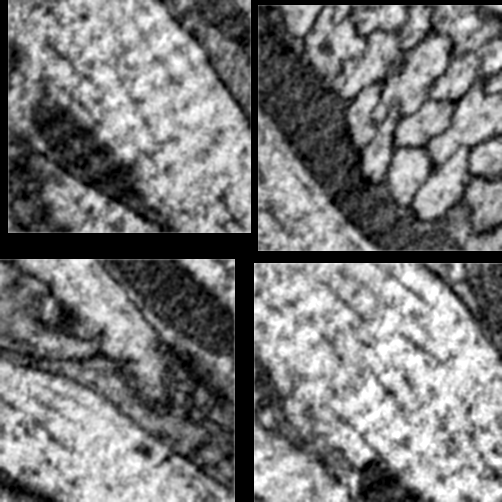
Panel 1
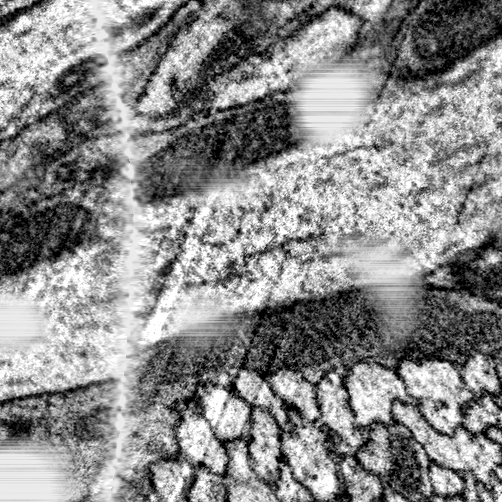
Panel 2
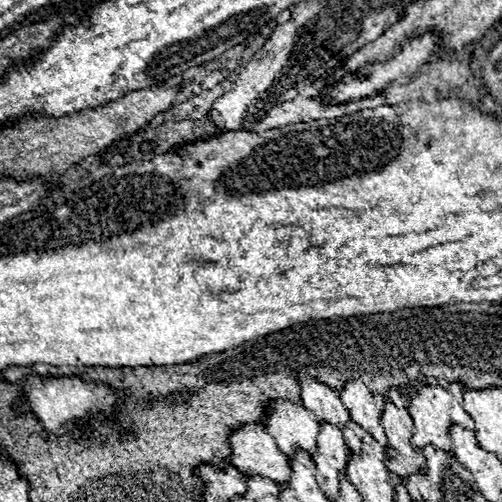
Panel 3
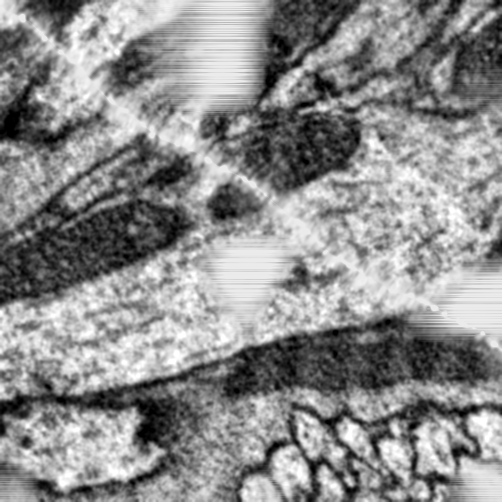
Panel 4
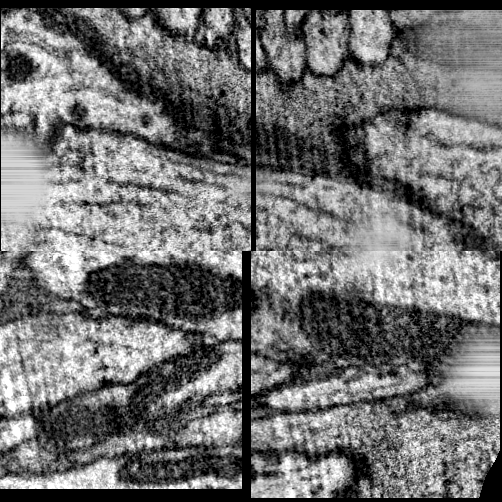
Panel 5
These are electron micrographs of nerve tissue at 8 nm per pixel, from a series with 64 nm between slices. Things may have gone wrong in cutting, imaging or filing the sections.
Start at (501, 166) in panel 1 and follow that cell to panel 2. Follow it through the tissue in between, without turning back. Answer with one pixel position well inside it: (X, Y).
(208, 496)

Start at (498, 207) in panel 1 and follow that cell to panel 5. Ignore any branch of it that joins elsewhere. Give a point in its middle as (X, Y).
(404, 15)

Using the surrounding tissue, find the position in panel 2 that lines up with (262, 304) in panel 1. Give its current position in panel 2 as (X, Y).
(493, 92)

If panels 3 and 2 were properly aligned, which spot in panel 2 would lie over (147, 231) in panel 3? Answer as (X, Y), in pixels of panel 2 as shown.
(80, 254)

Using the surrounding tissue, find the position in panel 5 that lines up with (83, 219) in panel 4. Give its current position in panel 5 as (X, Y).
(384, 361)

